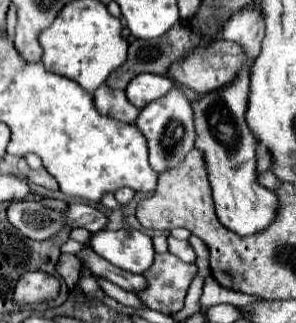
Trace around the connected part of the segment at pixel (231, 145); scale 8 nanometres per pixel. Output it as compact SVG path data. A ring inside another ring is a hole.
M244 68L234 84L218 92L210 92L194 104L194 146L202 152L206 162L206 172L214 192L218 220L238 236L254 236L266 230L274 222L274 216L278 216L280 206L278 196L256 182L258 144L244 120L248 108L248 84L250 76Z

